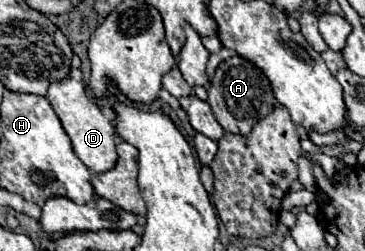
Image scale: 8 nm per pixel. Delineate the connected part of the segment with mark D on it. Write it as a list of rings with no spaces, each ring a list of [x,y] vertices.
[[[73,68],[69,76],[61,82],[53,82],[47,92],[47,100],[51,102],[55,114],[59,116],[65,132],[69,134],[73,142],[75,154],[83,160],[83,164],[91,172],[107,172],[115,166],[117,162],[117,152],[115,152],[115,128],[111,122],[103,116],[103,112],[87,98],[83,80],[81,80],[81,70]]]

